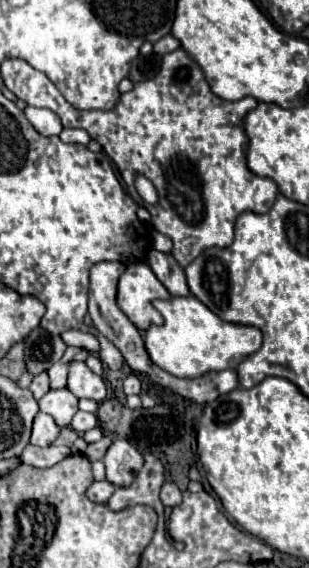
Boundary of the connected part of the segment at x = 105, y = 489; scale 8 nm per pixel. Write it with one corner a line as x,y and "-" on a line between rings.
94,482
88,490
86,490
86,496
92,500
92,502
96,502
96,504
106,504
108,502
108,498
114,494
114,486
110,484
110,482

